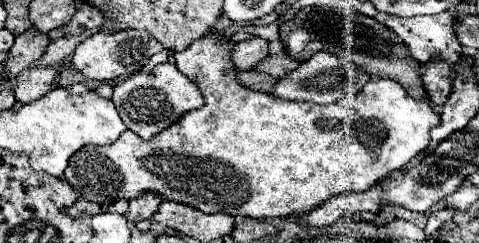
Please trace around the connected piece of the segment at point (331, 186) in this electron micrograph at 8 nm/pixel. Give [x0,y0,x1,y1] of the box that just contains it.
[64,30,440,220]

